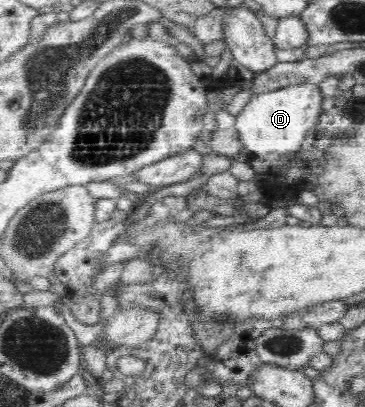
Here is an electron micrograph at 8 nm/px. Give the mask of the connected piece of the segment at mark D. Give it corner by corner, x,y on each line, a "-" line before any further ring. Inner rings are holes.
314,85
290,86
277,91
256,94
236,116
233,129
242,146
248,150
248,164
256,175
276,169
286,154
298,153
311,140
322,111
323,95

